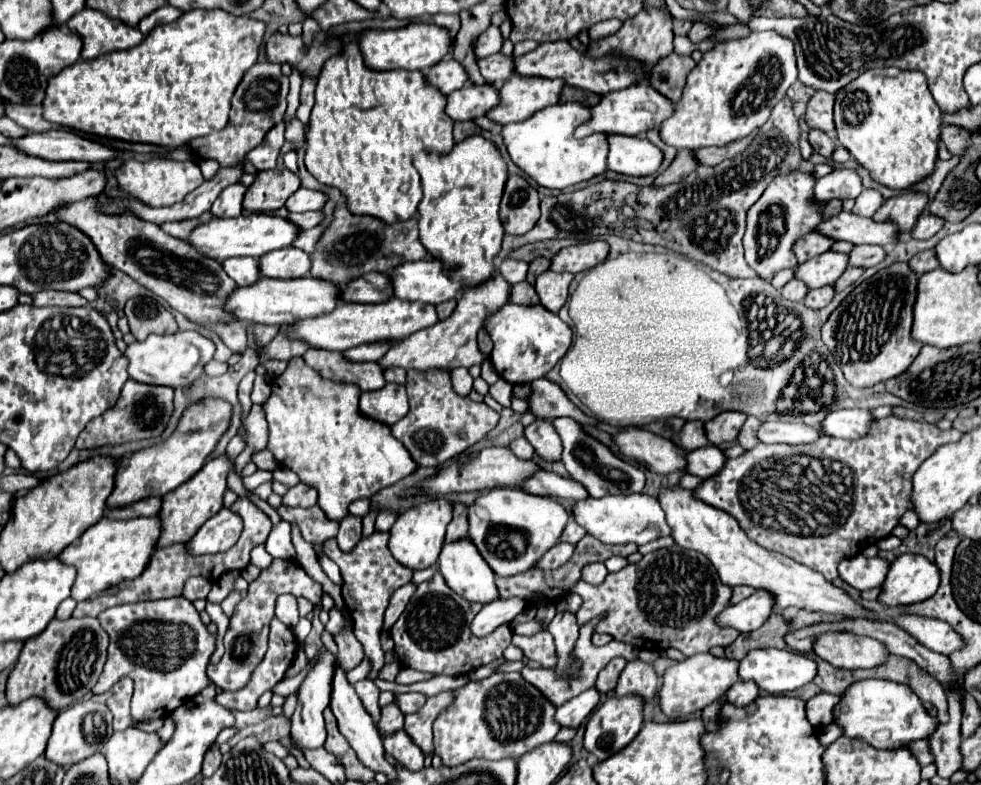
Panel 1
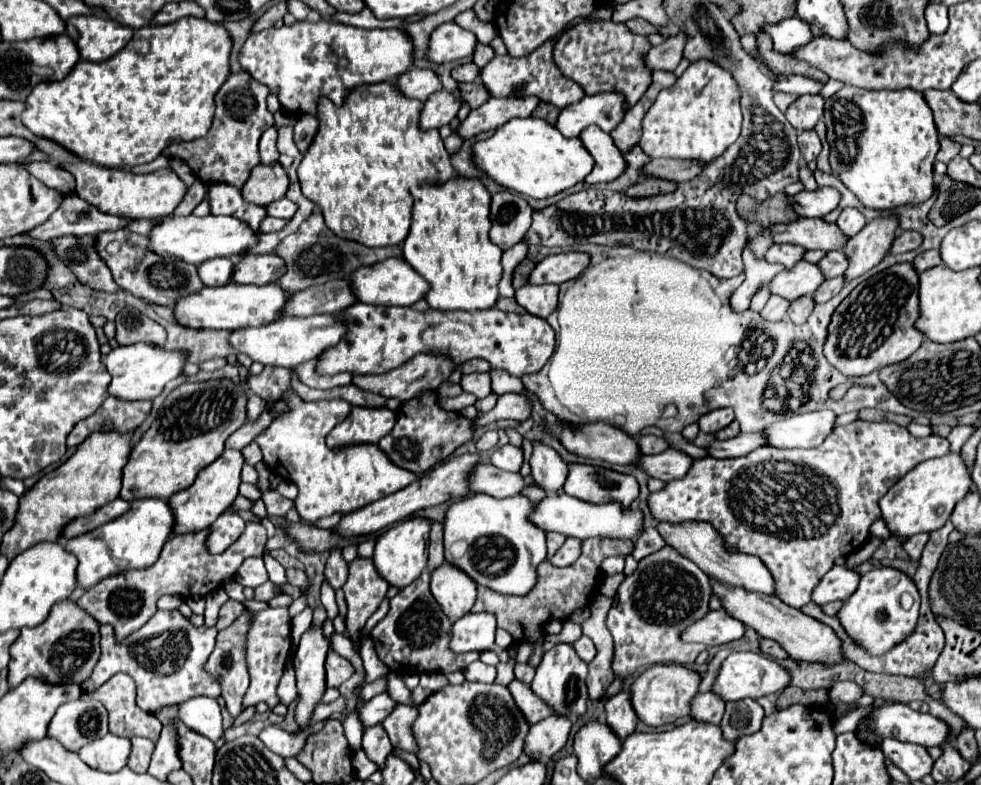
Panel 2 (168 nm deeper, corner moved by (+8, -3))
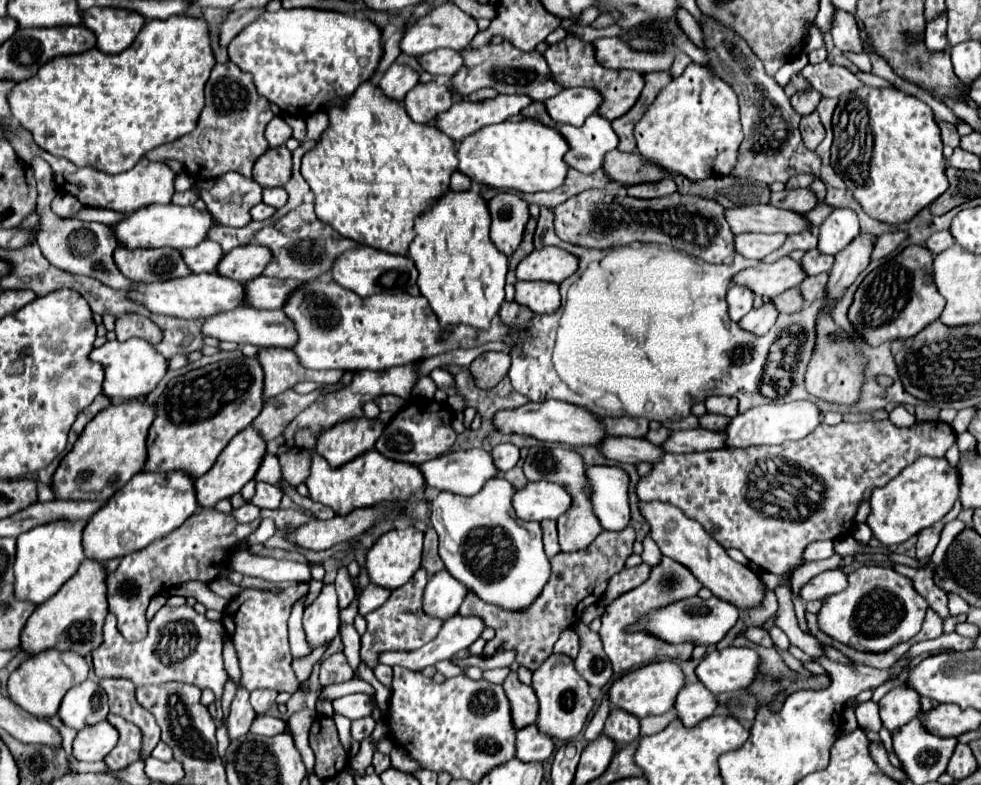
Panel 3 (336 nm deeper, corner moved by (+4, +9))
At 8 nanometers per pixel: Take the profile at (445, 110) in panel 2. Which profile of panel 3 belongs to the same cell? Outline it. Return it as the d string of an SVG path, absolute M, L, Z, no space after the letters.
M434 81L416 85L416 89L410 89L402 101L402 107L414 123L432 123L434 117L442 111L448 111L450 105L452 95L448 93L448 87L436 85Z

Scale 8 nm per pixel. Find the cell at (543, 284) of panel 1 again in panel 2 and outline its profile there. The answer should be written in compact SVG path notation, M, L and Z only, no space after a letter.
M524 285L516 291L516 301L532 315L546 319L558 305L558 285Z

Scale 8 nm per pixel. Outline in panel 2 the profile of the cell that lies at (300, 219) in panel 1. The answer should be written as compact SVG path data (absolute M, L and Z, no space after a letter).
M268 217L264 219L264 223L260 225L262 233L272 233L272 231L280 231L290 223L290 219L276 219L276 217Z

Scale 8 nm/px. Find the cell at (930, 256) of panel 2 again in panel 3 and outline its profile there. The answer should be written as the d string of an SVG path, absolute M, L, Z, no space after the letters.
M938 231L938 233L934 233L934 235L926 241L926 247L928 247L934 255L938 255L938 253L942 253L944 249L952 247L954 243L956 243L956 241L954 241L954 237L952 237L950 231Z

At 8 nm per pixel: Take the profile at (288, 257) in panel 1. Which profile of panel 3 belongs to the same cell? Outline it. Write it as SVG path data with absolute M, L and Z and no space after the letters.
M250 243L250 245L242 245L242 247L234 247L230 253L226 253L222 257L222 261L216 267L216 273L234 281L250 281L246 277L258 277L264 271L264 265L268 265L268 257L272 257L272 253L268 253L268 249L264 249L262 245Z

